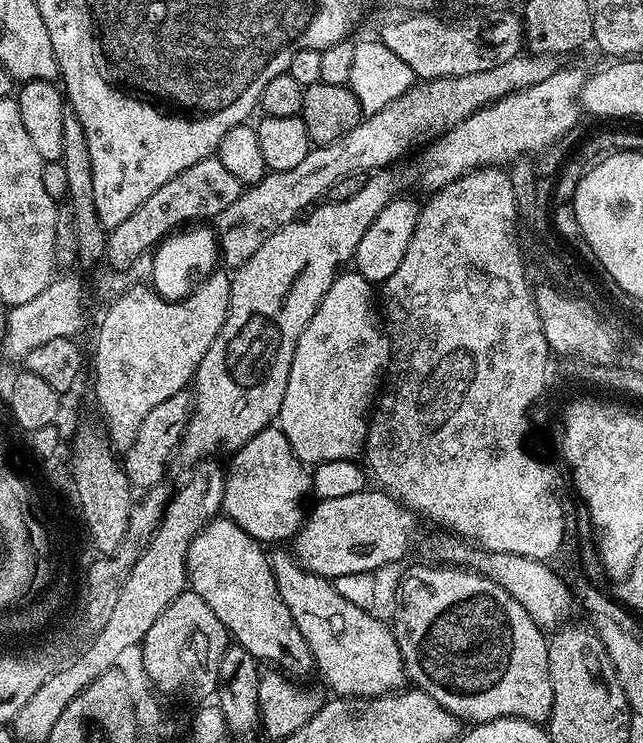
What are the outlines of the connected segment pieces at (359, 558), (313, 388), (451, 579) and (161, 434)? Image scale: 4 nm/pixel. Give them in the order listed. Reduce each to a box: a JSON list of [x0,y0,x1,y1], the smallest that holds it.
[[294,490,417,576],[278,270,392,466],[390,564,554,725],[122,390,193,489]]

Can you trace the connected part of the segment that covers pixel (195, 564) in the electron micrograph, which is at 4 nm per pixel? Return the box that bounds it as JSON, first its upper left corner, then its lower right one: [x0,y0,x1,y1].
[187,518,314,678]

